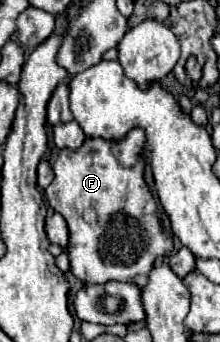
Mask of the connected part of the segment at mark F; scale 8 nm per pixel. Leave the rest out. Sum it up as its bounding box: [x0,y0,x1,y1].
[44,127,174,289]

